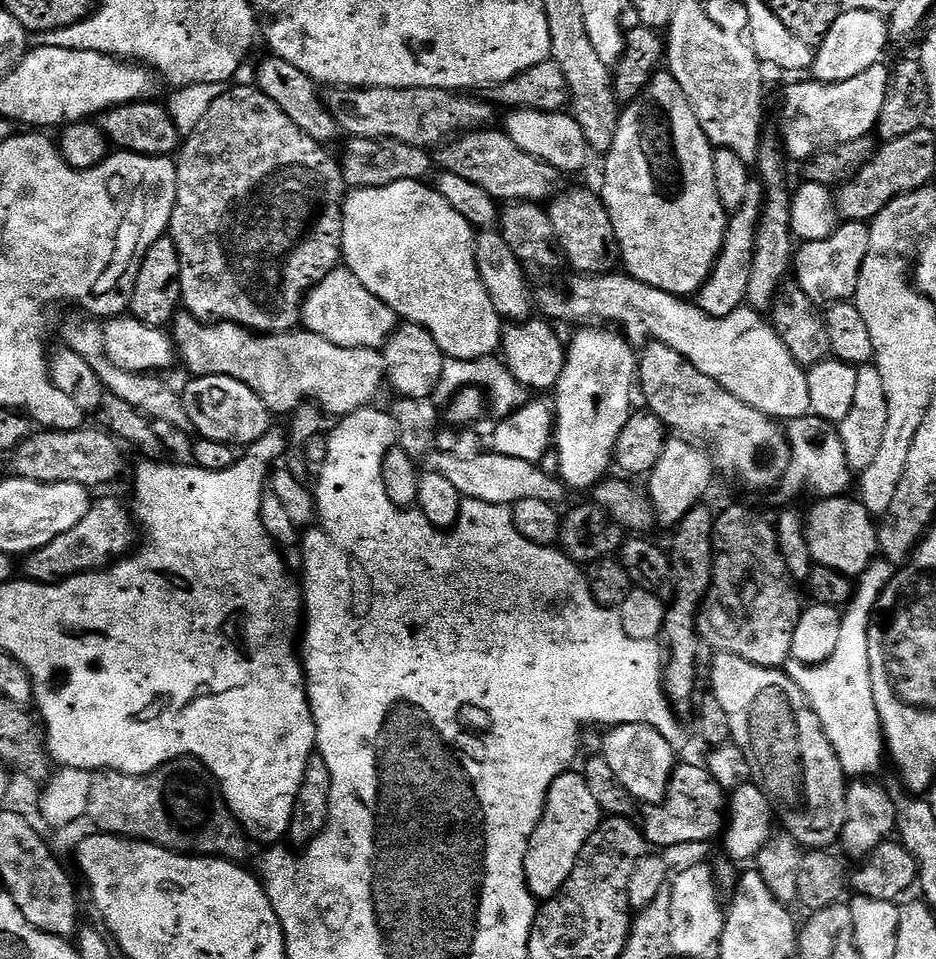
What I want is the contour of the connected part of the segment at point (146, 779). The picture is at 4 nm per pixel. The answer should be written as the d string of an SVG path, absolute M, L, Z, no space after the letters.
M185 758L171 760L145 776L131 776L125 772L96 770L91 773L90 796L87 819L97 824L101 833L122 836L125 840L144 840L147 844L157 844L171 852L190 856L215 856L243 865L248 856L250 841L244 828L236 821L228 803L221 796L219 787L211 772L200 760Z

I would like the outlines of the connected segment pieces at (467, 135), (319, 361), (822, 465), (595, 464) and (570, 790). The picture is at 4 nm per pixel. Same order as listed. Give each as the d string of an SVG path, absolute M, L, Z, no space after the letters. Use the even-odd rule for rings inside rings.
M492 131L464 132L462 138L453 139L447 146L441 147L438 152L439 167L445 172L458 174L458 178L466 178L466 182L474 182L474 186L486 190L486 194L490 194L497 202L527 202L540 206L551 201L557 195L556 183L562 180L561 173L557 172L554 166L526 154L526 150L518 150L518 146L514 146L514 142L508 137L507 131Z
M180 314L175 317L170 335L176 345L179 363L185 364L197 376L229 376L254 390L258 398L268 407L269 412L291 414L305 402L319 402L329 417L343 418L369 407L372 400L386 384L384 358L373 348L343 348L326 342L318 334L307 330L277 332L275 334L257 334L253 329L243 328L240 324L223 322L205 322L195 320L193 316Z
M809 414L787 421L786 431L788 445L792 451L792 461L786 470L784 479L780 482L779 495L784 495L788 502L792 502L795 501L792 499L799 492L804 492L809 488L816 495L816 498L840 498L847 493L844 491L851 484L853 487L854 472L847 464L837 425Z
M584 326L579 329L580 332L573 338L572 344L567 345L566 355L564 357L564 369L562 370L562 378L558 378L556 387L554 389L554 456L556 452L556 460L560 463L560 472L558 472L559 479L564 482L569 489L577 488L578 491L584 492L595 489L601 481L609 475L608 467L611 469L614 464L614 457L616 455L616 443L622 434L622 430L627 426L628 420L631 418L634 405L632 405L632 392L634 396L634 389L638 384L638 354L624 339L619 331L609 330L604 326Z
M579 771L563 772L552 783L544 803L544 813L528 843L524 863L524 881L537 901L543 902L558 894L566 878L570 878L578 862L578 854L582 854L582 846L586 846L590 834L594 834L601 819L598 802L594 802L594 794L590 794L590 786L586 786Z

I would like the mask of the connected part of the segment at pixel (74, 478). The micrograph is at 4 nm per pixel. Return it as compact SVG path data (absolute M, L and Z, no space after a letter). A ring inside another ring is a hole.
M81 426L73 432L38 430L23 440L11 453L12 468L17 477L39 484L70 482L89 490L112 484L124 472L124 452L121 441L99 427Z

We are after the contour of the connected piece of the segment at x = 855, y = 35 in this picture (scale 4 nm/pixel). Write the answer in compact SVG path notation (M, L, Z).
M841 11L834 26L830 26L815 49L811 75L816 75L813 77L821 84L841 84L850 78L858 78L858 74L885 59L884 51L890 45L888 25L889 21L878 12Z

